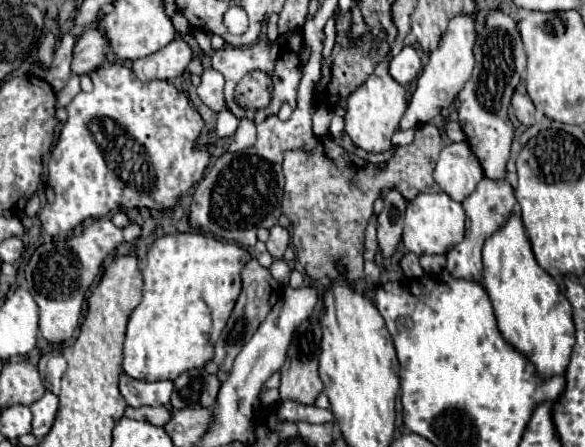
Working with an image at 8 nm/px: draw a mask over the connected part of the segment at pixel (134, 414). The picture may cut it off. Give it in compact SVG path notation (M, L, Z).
M127 406L125 416L131 420L145 420L153 426L165 426L171 420L171 412L165 406L141 406L141 408L131 408Z

